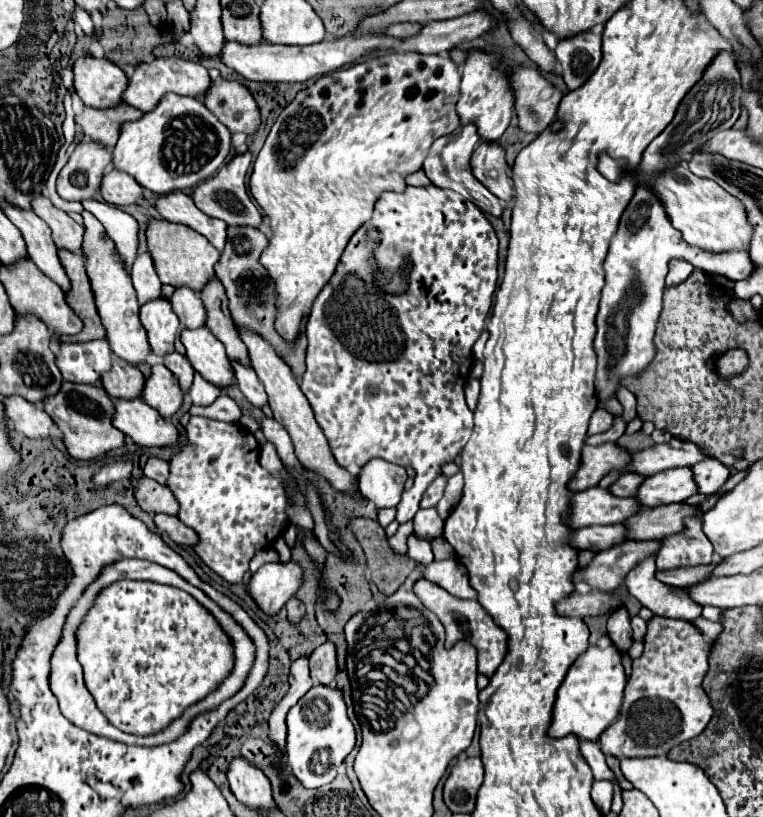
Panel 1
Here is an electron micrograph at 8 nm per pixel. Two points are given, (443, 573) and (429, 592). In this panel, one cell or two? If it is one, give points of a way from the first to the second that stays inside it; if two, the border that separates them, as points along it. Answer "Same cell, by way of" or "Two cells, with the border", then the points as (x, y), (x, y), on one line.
Two cells, with the border (422, 576), (425, 579), (430, 579), (433, 583), (438, 583), (441, 587), (444, 587), (451, 595), (454, 595), (459, 599), (476, 600)

